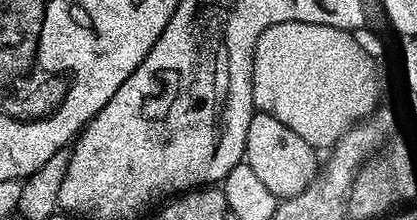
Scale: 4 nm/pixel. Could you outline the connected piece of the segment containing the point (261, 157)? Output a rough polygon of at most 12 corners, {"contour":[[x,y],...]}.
{"contour":[[256,112],[244,160],[268,192],[296,196],[314,178],[315,147]]}

